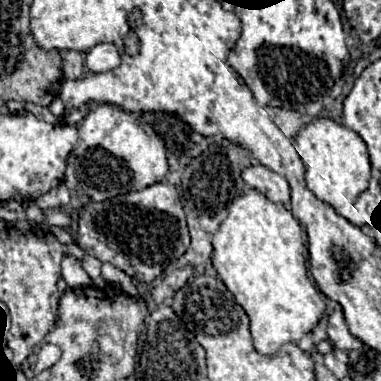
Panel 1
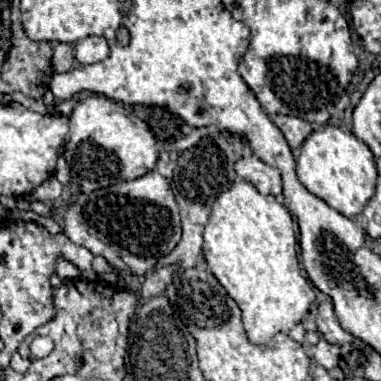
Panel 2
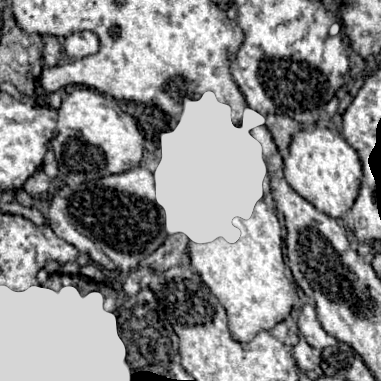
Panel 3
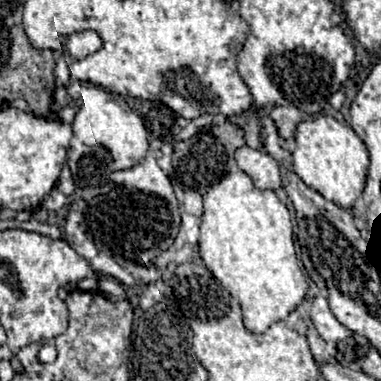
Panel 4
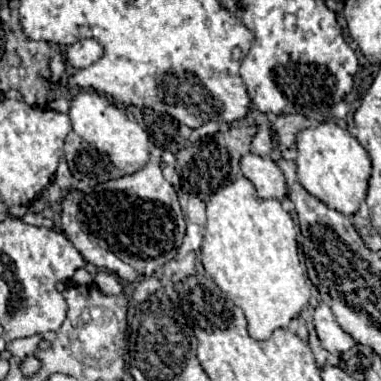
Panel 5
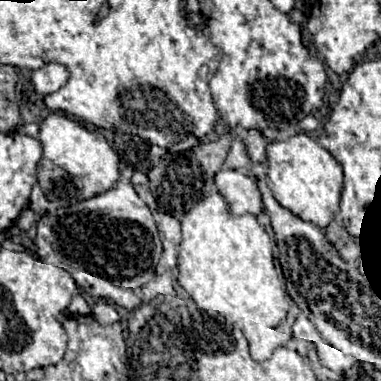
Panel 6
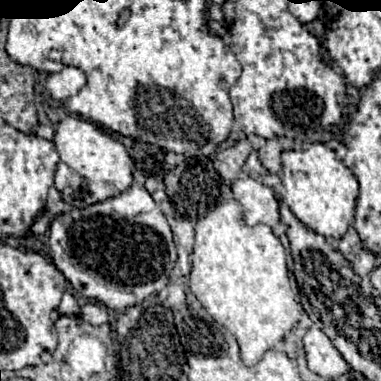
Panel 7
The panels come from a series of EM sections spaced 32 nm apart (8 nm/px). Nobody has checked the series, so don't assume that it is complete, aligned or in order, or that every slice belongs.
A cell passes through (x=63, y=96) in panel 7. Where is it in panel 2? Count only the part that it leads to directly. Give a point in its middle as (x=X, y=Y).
(x=92, y=50)

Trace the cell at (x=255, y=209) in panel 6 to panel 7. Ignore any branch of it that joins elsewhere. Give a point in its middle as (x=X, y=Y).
(x=259, y=202)

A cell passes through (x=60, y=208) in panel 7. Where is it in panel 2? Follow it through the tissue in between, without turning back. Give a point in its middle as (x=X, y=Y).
(x=62, y=170)

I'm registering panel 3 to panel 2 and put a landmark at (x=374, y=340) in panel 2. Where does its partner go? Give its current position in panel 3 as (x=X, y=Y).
(x=356, y=343)

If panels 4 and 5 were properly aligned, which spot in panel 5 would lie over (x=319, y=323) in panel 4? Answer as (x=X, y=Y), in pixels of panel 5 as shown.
(x=323, y=331)

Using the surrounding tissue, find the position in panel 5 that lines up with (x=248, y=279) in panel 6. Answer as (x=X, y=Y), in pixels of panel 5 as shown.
(x=271, y=264)

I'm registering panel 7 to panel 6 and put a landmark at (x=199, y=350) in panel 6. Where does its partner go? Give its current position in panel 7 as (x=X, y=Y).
(x=189, y=352)

